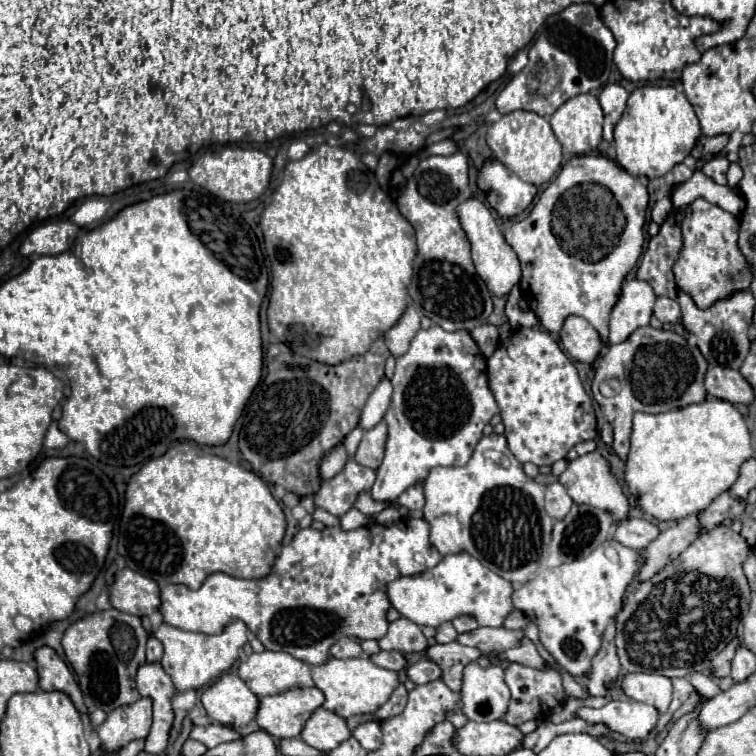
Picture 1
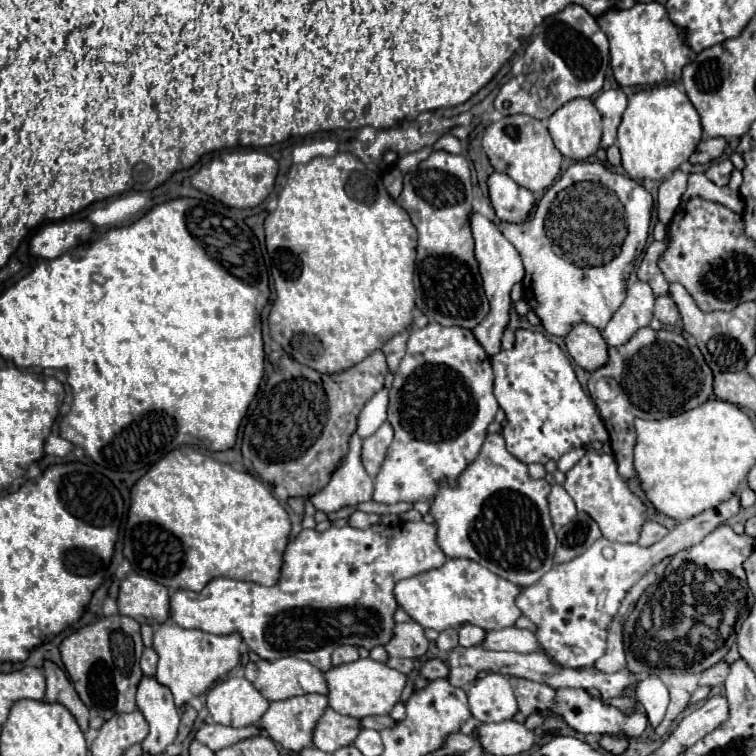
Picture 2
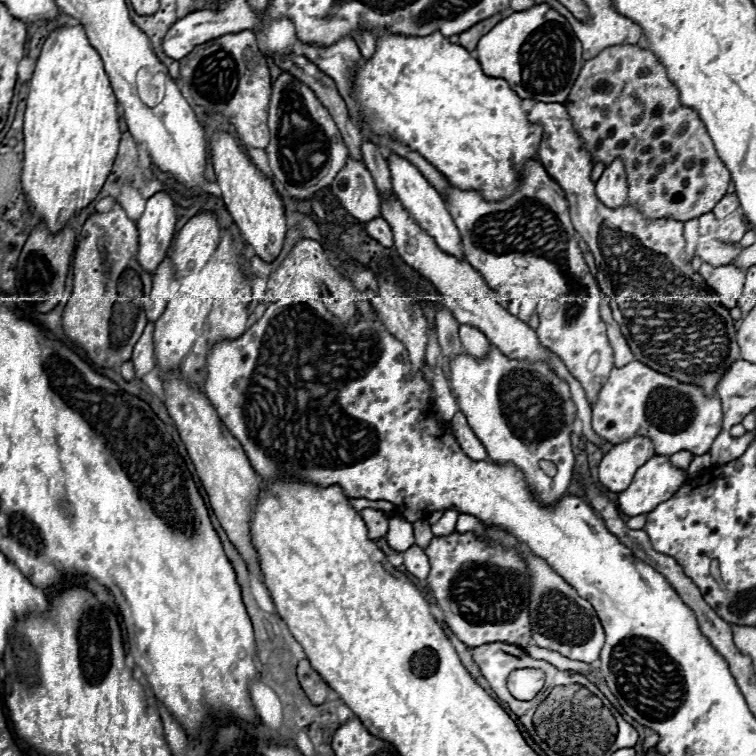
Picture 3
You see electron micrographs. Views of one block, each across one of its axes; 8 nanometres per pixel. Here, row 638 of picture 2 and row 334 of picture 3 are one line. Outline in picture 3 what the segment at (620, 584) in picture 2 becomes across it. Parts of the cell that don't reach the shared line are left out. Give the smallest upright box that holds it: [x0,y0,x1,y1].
[446,162,614,404]

